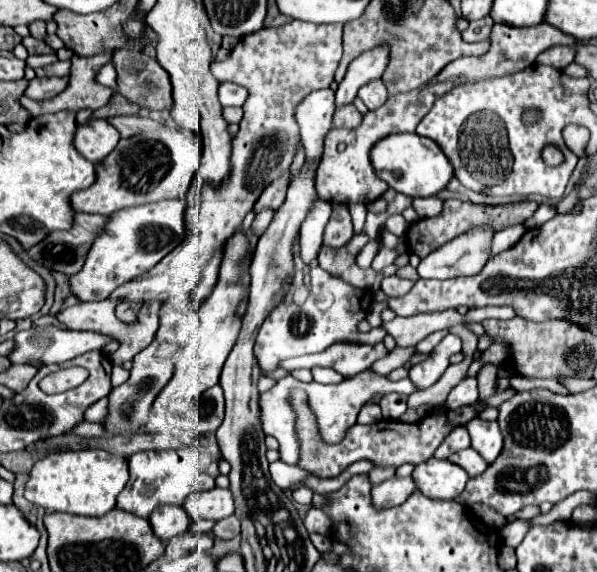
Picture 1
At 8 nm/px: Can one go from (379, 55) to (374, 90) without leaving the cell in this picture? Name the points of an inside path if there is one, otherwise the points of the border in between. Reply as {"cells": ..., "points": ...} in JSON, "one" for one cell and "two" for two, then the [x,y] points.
{"cells":"two","points":[[358,96],[359,89],[362,86],[365,86],[367,83],[369,83],[370,80],[382,78]]}

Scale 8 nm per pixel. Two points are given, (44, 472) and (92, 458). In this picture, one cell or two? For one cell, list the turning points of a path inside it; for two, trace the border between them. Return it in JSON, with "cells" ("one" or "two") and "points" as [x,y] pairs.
{"cells":"one","points":[[64,465],[76,465]]}

